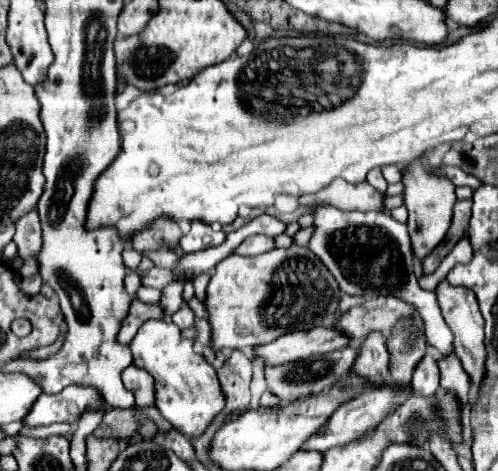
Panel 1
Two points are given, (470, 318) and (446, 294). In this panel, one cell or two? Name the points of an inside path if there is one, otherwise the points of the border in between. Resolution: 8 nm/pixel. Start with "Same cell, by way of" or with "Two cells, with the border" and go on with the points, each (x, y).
Same cell, by way of (464, 312)

